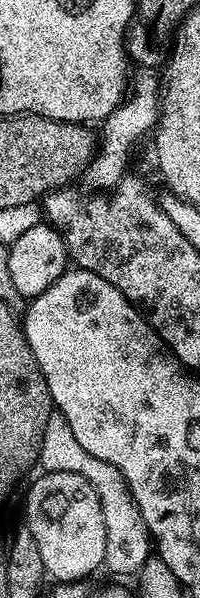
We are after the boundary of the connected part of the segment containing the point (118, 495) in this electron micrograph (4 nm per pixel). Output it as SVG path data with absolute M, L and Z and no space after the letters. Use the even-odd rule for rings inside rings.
M54 409L48 417L47 427L43 431L42 443L37 462L42 465L43 472L59 471L60 473L76 473L96 489L100 497L100 509L104 513L104 561L102 567L114 575L137 576L142 567L152 558L152 540L150 530L136 505L132 493L128 489L128 481L116 469L116 465L108 465L108 461L100 461L100 457L92 457L88 449L83 449L80 441L76 441L68 421Z

